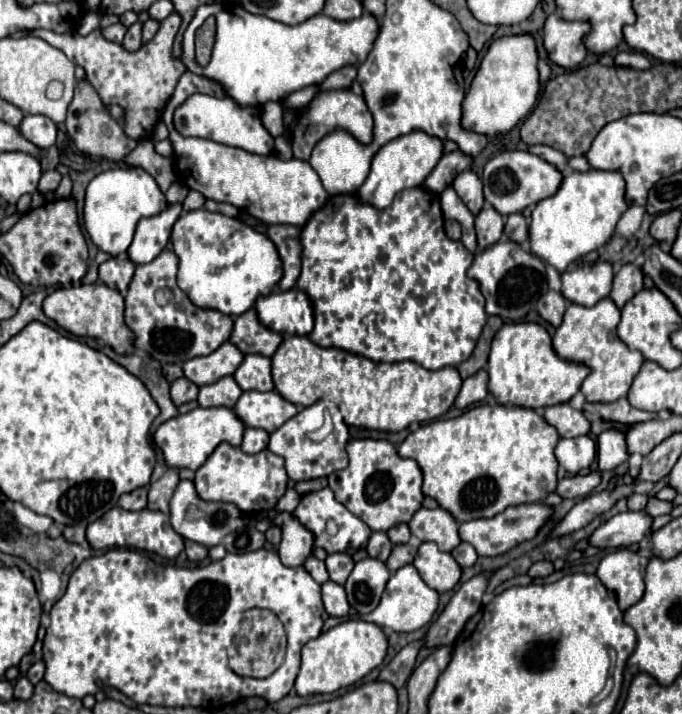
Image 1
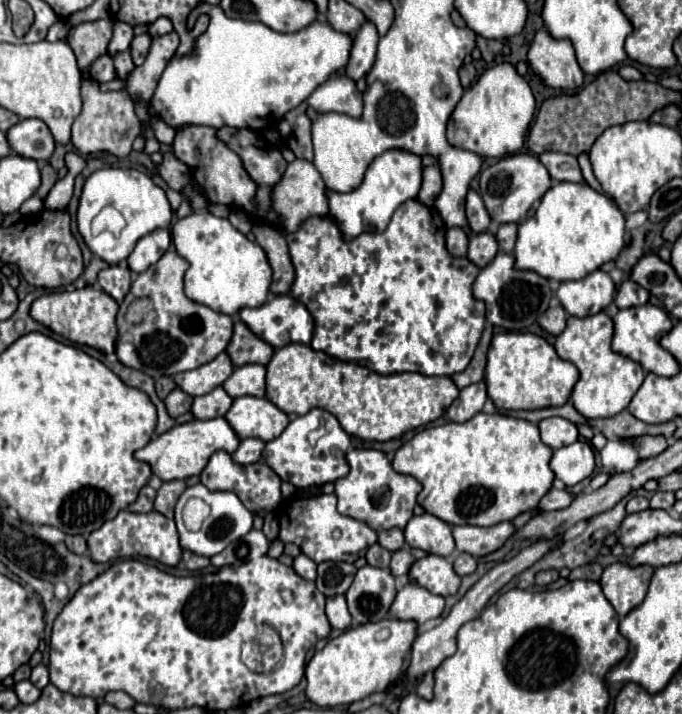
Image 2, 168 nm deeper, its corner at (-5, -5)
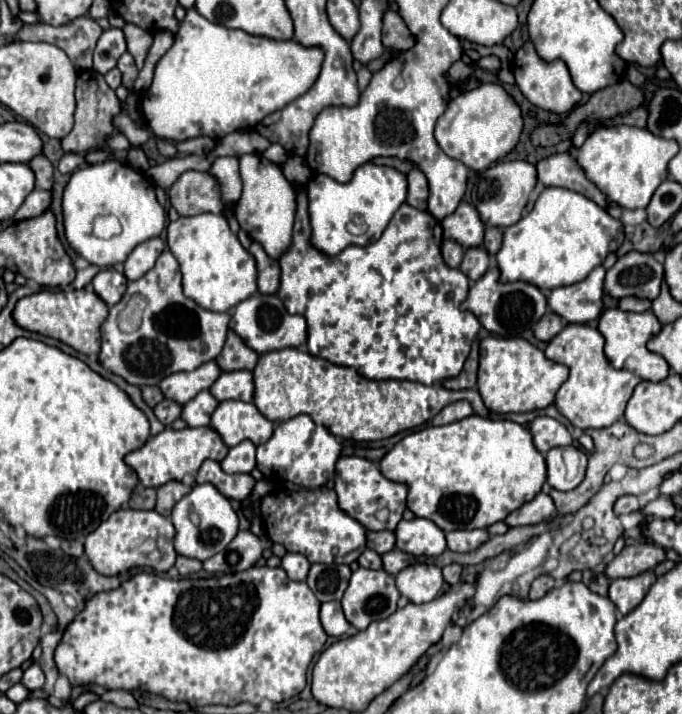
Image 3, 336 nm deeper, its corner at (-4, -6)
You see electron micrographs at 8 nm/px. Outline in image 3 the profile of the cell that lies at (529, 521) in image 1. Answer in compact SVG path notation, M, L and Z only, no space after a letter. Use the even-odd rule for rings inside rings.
M456 529L446 533L446 541L448 541L448 549L456 551L456 553L468 553L468 551L476 551L484 541L488 541L488 531L486 529L474 529L474 531L464 531L464 529Z

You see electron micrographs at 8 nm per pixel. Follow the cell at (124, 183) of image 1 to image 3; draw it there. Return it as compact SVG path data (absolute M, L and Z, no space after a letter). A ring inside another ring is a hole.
M118 161L86 165L74 171L64 191L62 209L68 243L78 255L82 255L86 261L98 267L112 267L116 263L126 261L126 257L136 245L152 237L158 237L166 227L166 211L156 199L152 181L144 173ZM100 213L112 213L120 219L122 233L118 237L98 239L92 235L92 219Z

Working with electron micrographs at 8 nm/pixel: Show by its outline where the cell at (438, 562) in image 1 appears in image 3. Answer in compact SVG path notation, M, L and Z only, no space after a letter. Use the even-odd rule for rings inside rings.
M408 565L396 575L396 585L400 595L412 603L428 603L438 597L444 577L442 569L436 565Z

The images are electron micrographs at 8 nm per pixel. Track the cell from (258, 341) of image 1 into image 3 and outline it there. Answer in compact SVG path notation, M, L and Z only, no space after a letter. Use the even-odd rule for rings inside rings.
M228 331L226 345L222 353L216 357L216 363L220 365L222 371L238 371L238 369L248 369L252 371L258 363L258 353L252 351L234 331Z

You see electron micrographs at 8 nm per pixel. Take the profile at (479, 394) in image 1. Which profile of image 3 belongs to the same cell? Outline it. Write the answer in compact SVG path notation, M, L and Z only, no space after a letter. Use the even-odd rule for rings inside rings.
M462 399L462 401L456 401L456 403L446 405L446 407L432 419L432 423L434 423L434 425L448 425L448 423L460 421L460 419L464 419L464 417L470 417L472 413L474 413L472 405Z

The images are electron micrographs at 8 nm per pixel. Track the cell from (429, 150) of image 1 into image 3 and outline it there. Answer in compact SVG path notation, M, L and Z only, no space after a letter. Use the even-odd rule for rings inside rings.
M374 163L360 165L350 183L338 183L328 175L314 175L308 181L308 195L310 195L308 213L312 221L312 245L316 245L316 249L328 255L336 255L348 245L368 245L376 241L388 227L388 221L392 219L396 209L406 201L406 193L408 193L408 179L404 173L400 173L394 167Z

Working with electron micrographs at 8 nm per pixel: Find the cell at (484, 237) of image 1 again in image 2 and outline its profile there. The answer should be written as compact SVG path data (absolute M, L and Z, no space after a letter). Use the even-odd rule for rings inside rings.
M491 232L471 236L467 258L473 260L473 264L477 264L477 268L483 268L485 264L489 264L489 260L493 260L495 254L497 254L497 240Z

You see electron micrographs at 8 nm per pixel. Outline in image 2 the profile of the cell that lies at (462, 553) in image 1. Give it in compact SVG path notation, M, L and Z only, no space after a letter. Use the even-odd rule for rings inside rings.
M457 554L455 558L453 558L453 570L455 570L455 574L457 576L467 576L467 574L471 574L473 570L477 568L477 560L471 556L471 554Z

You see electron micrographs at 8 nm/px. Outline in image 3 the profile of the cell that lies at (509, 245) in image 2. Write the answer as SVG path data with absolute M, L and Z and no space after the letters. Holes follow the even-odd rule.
M488 227L488 229L486 229L486 237L484 237L484 247L488 249L488 255L490 255L490 259L494 261L494 259L496 259L496 253L498 253L500 247L502 247L502 229Z

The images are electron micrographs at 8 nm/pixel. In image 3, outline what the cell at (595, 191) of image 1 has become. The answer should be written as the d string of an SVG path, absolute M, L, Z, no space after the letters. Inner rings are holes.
M546 187L540 193L534 209L526 217L522 217L516 225L504 231L504 245L496 255L502 273L500 281L528 281L538 289L556 289L560 285L572 285L588 277L588 273L594 267L602 265L608 253L618 251L622 241L624 241L624 225L620 223L620 219L608 215L600 205L596 205L582 193L562 187Z

